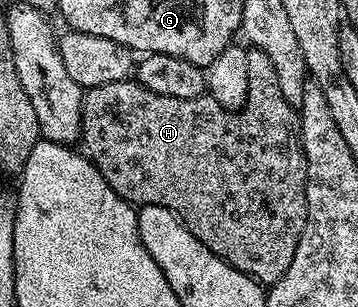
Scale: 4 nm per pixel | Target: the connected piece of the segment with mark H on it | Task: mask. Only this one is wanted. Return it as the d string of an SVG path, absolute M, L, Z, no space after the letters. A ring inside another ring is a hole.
M253 47L248 50L247 62L247 75L249 75L247 97L245 105L236 112L230 112L210 95L202 95L191 99L177 99L156 94L155 91L148 90L147 87L138 84L133 79L120 81L119 83L107 83L90 89L84 94L81 102L80 144L89 160L103 175L103 179L107 179L107 183L124 201L128 201L137 207L142 205L167 207L207 248L215 251L215 255L219 255L227 263L231 263L231 267L243 271L248 277L254 277L262 285L268 287L284 282L287 267L291 267L291 259L295 259L295 247L299 247L299 239L305 230L305 220L309 214L306 199L306 159L301 145L300 114L283 97L282 88L280 88L277 80L277 72L271 59L261 48ZM225 169L229 169L229 173L245 173L245 177L237 177L237 181L233 181L233 185L245 185L245 197L241 197L241 201L245 201L245 205L233 205L233 209L229 209L229 205L225 205ZM233 213L241 213L241 221L237 221L237 217L233 217Z

